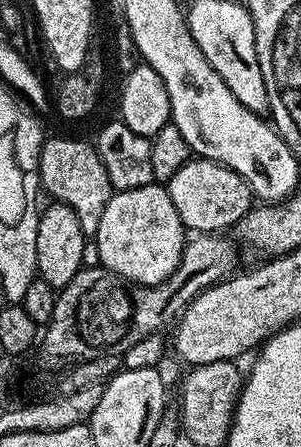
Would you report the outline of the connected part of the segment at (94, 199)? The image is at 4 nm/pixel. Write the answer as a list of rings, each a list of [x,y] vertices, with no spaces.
[[[53,137],[41,146],[39,171],[40,188],[50,193],[53,201],[62,201],[75,215],[79,215],[79,223],[87,235],[96,234],[99,219],[103,219],[103,211],[115,192],[107,179],[107,167],[99,159],[96,148],[85,141],[76,141],[73,137]]]

